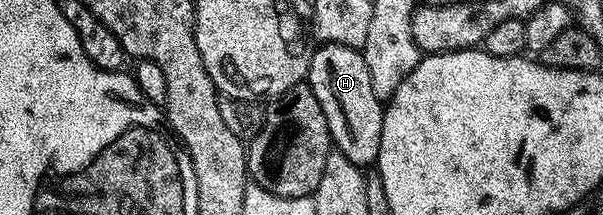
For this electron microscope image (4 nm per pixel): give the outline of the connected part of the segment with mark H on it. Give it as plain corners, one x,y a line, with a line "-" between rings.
336,43
316,46
305,82
313,89
321,113
325,113
332,144
360,169
370,168
379,157
384,104
373,93
369,65
365,65
362,50

